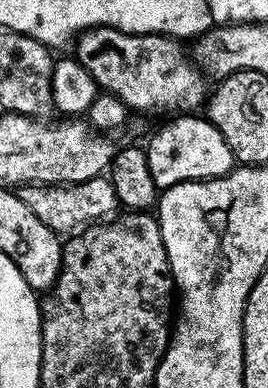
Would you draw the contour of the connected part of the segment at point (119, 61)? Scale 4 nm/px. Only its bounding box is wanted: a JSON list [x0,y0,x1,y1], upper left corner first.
[74,29,206,114]

